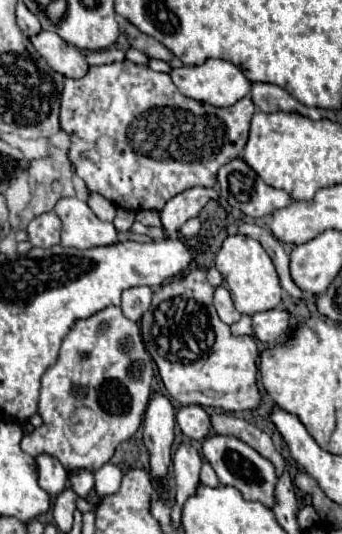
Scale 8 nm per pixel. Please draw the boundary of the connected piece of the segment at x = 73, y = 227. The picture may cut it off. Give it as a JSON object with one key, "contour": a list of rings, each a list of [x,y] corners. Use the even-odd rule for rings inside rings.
{"contour":[[[61,198],[53,212],[59,216],[63,230],[61,230],[61,244],[73,248],[95,248],[95,246],[109,246],[117,244],[117,232],[111,222],[99,220],[87,202],[79,198]]]}

